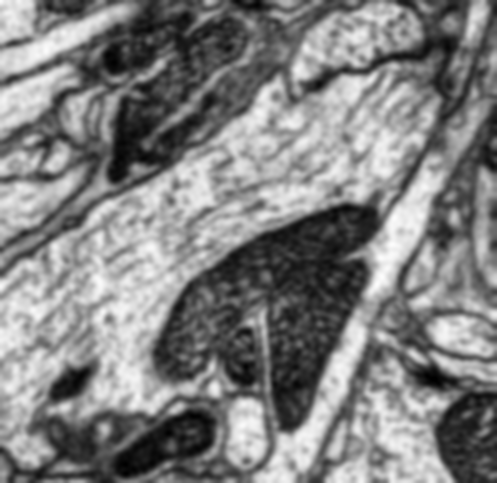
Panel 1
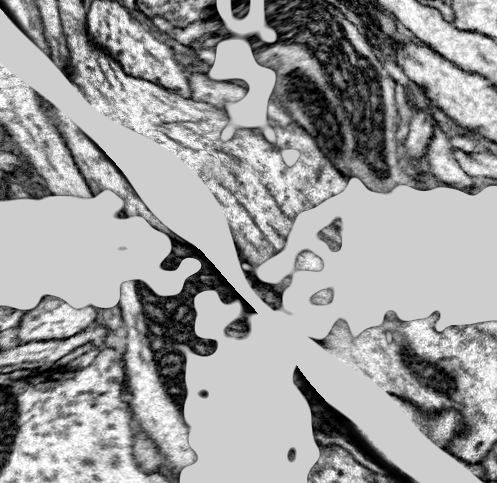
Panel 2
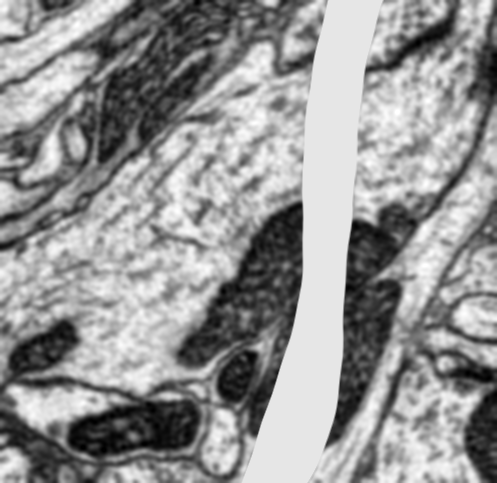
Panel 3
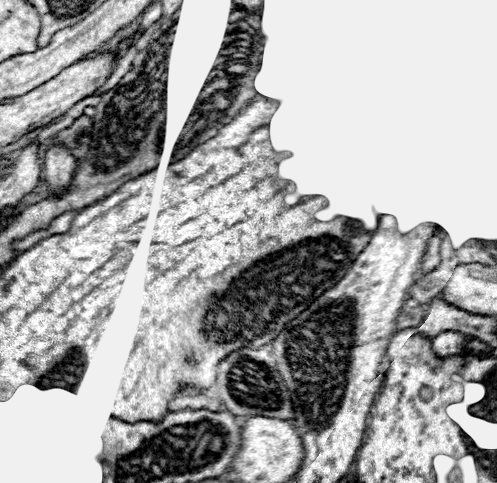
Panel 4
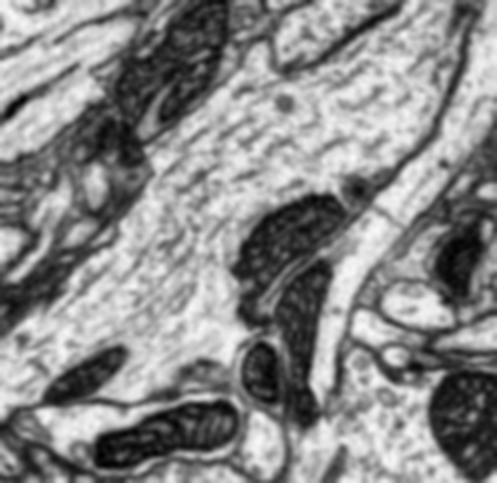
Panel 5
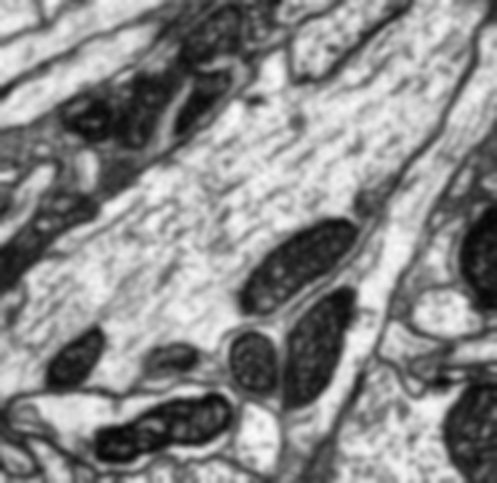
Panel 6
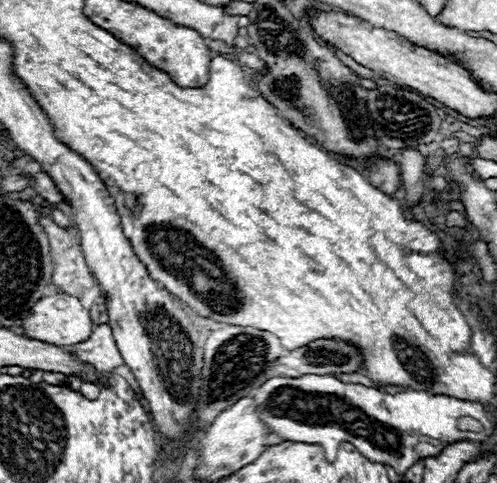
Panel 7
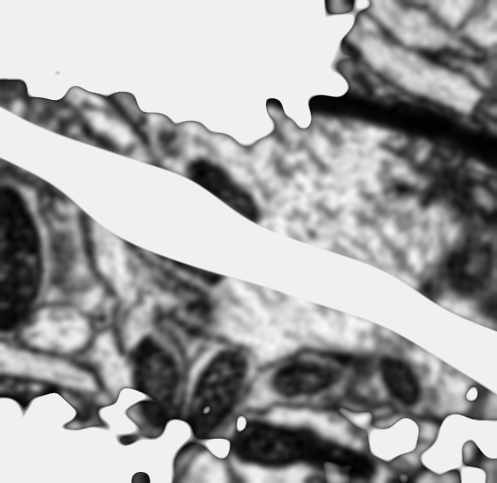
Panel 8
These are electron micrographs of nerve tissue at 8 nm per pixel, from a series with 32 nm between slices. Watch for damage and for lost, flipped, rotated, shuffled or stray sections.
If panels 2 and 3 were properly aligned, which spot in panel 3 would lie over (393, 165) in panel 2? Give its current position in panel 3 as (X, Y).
(94, 156)

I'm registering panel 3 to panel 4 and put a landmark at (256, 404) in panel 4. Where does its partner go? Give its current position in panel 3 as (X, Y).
(229, 394)

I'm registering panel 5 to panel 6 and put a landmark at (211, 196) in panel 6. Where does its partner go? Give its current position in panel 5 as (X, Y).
(198, 173)

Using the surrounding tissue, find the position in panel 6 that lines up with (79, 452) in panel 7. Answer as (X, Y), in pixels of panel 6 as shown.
(434, 452)

